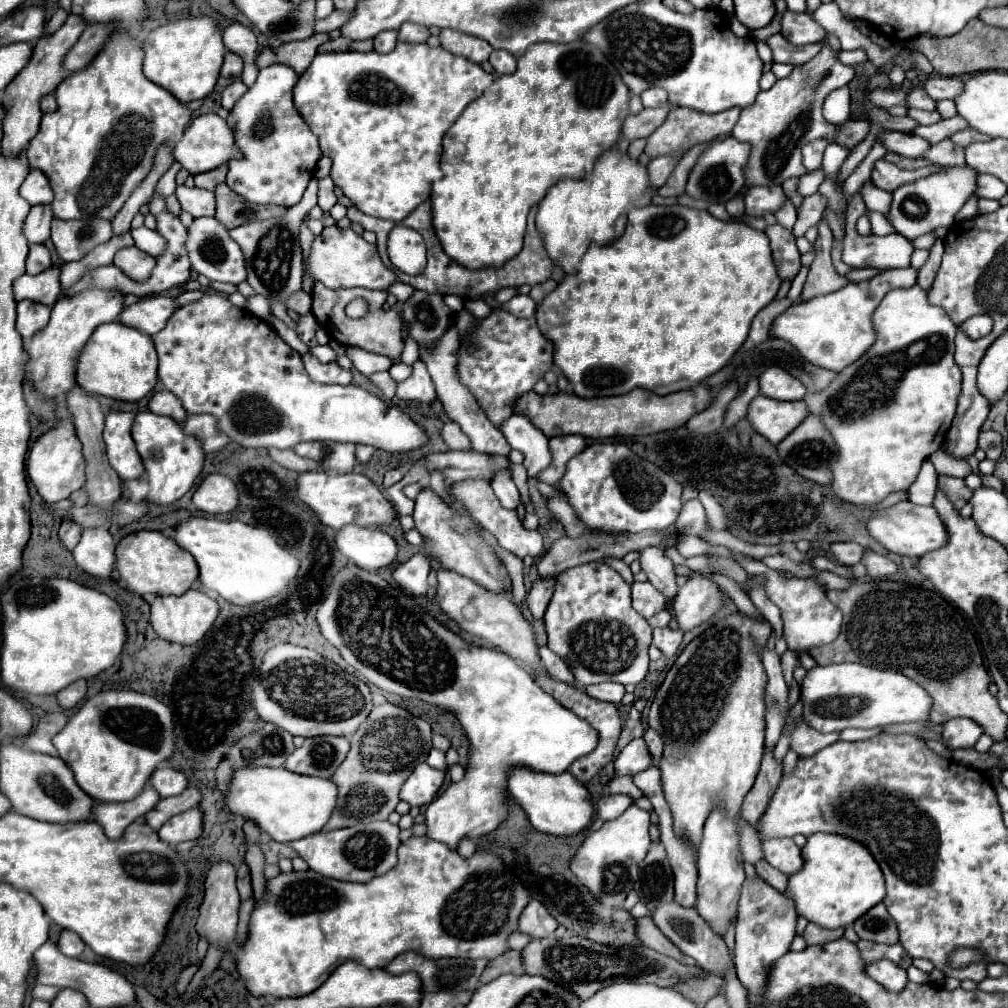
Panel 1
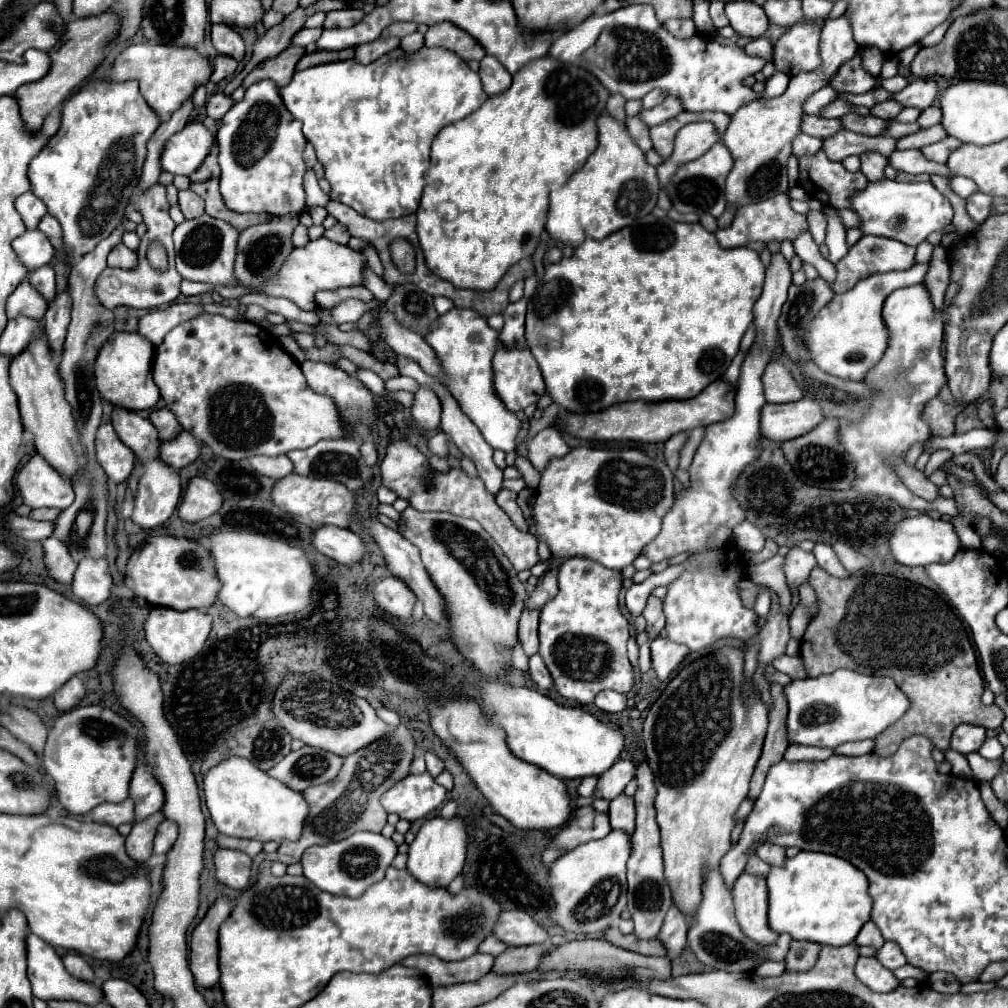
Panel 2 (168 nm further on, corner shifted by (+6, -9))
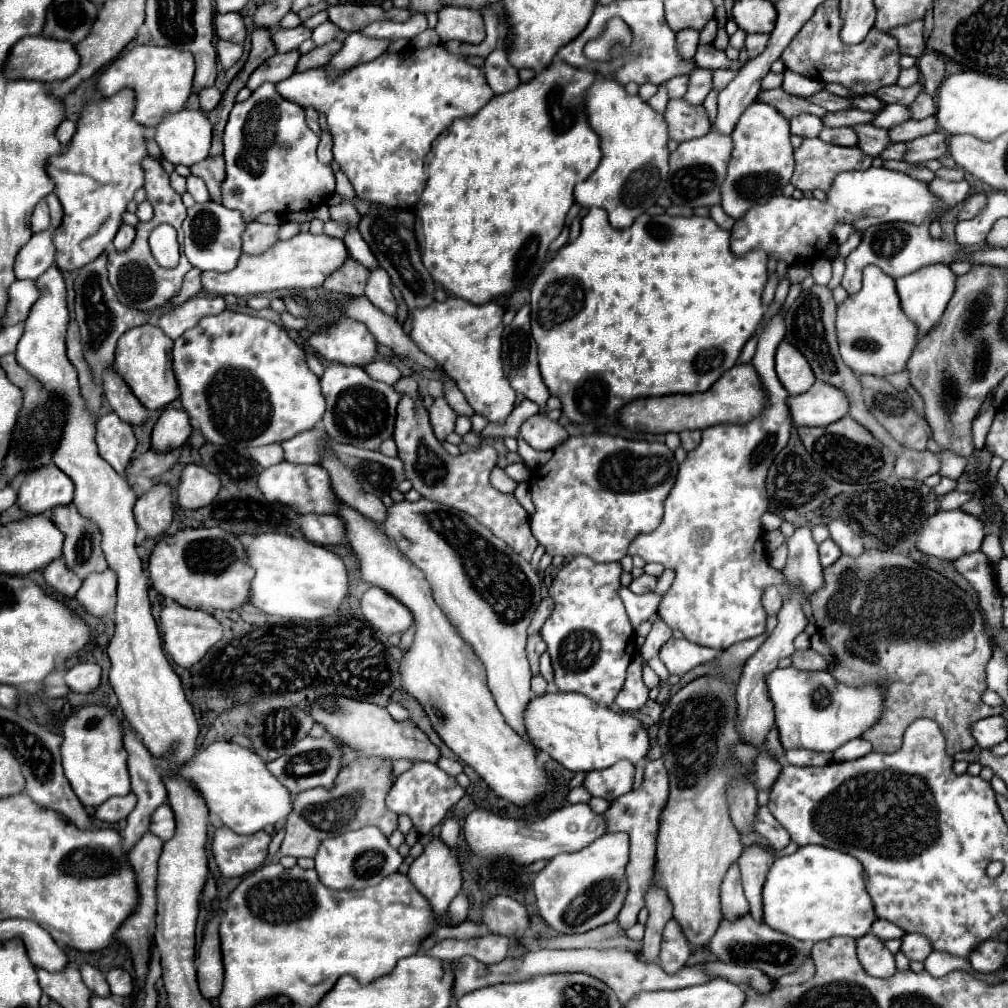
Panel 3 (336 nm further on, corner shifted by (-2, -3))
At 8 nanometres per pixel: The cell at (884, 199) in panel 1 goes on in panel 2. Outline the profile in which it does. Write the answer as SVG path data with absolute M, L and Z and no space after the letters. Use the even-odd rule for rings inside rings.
M823 151L799 161L799 187L803 187L809 197L815 197L823 205L835 209L851 209L853 193L867 187L863 173L847 171L839 161L829 161Z

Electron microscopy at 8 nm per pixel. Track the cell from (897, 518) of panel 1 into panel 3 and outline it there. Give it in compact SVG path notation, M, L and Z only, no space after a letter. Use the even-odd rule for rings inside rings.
M961 509L937 511L937 515L925 521L917 537L917 547L927 555L955 561L961 555L979 551L983 537L985 523L979 517Z

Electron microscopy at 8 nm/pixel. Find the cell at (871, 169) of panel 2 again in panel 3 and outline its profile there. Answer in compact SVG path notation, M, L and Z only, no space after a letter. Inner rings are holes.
M863 123L863 125L855 127L853 131L857 131L857 135L859 135L857 147L859 147L863 153L871 155L871 157L877 157L877 155L891 143L887 131L879 129L879 127L871 125L871 123Z

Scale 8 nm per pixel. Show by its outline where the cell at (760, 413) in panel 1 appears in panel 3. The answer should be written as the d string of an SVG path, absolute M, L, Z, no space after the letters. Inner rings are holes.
M815 381L807 393L791 397L789 407L797 427L823 427L849 413L849 399L837 387Z

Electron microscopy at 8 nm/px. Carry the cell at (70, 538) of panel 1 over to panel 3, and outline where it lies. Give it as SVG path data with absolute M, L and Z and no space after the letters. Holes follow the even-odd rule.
M63 557L55 559L55 563L49 563L43 571L43 577L51 589L55 589L65 597L75 597L75 593L81 587L79 577L75 577L75 573L71 573L71 569L65 567Z

